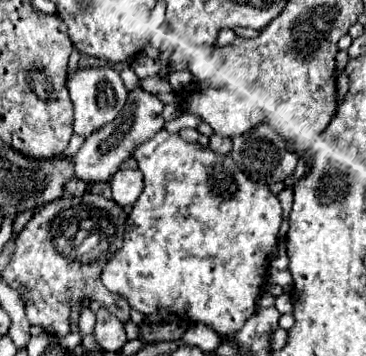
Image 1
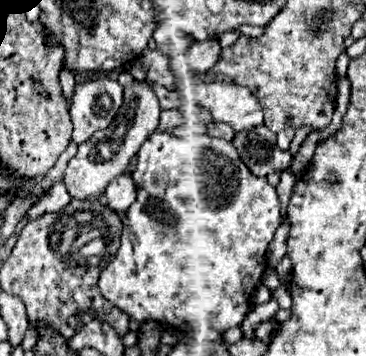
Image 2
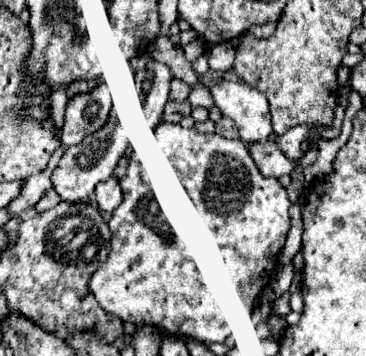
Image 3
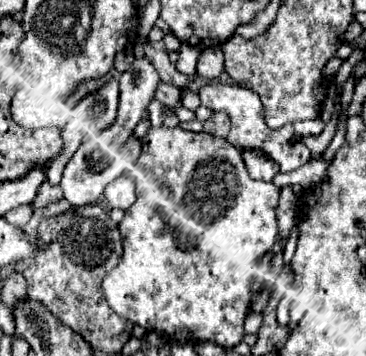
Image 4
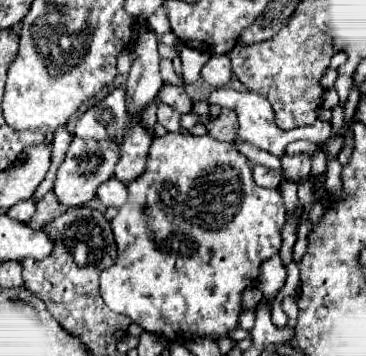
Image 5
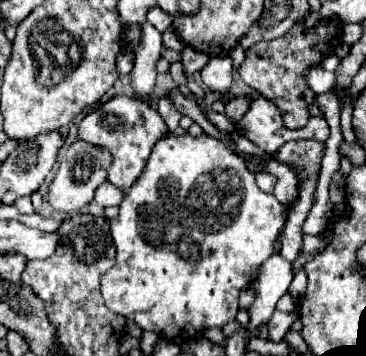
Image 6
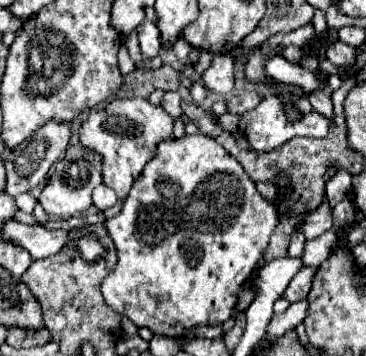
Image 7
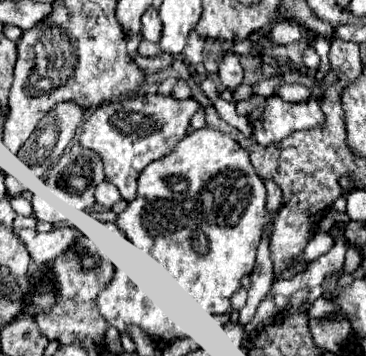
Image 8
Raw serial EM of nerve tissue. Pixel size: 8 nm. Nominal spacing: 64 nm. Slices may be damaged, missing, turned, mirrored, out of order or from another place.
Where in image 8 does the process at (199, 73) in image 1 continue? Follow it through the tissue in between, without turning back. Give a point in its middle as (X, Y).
(230, 73)

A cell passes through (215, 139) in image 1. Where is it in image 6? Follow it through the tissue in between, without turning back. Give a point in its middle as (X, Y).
(236, 109)

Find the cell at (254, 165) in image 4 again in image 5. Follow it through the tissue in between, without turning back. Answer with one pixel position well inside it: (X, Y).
(271, 179)

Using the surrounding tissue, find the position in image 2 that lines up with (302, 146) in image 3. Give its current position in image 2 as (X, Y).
(295, 145)

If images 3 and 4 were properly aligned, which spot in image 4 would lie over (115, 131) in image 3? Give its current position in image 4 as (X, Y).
(121, 122)

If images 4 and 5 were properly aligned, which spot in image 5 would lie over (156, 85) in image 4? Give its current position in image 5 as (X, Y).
(160, 89)

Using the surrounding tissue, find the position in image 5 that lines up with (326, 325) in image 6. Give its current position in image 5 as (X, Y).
(326, 325)

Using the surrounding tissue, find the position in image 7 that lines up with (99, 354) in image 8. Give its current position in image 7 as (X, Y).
(109, 344)

